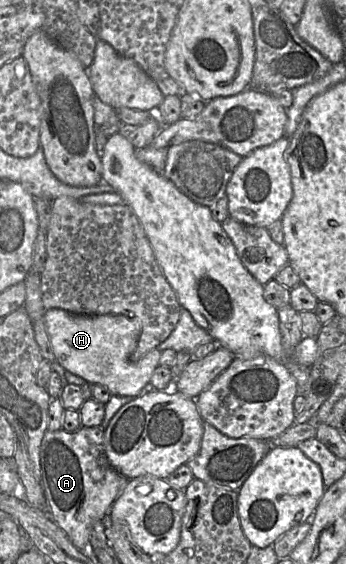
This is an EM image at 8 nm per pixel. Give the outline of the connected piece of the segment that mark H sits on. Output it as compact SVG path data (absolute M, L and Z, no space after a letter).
M51 308L45 310L44 321L56 361L85 381L107 387L111 395L139 396L159 365L161 352L157 347L139 359L132 357L142 329L137 317L73 314L60 308Z

